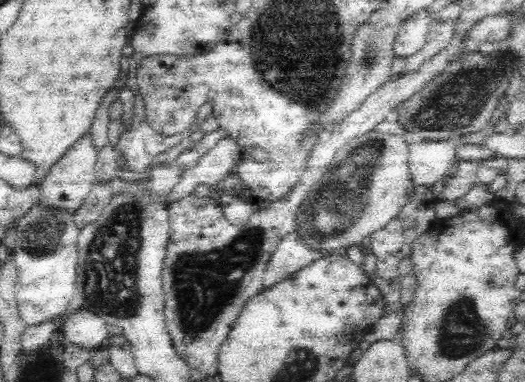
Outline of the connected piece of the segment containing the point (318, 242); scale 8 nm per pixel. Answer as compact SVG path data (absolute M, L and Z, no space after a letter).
M379 129L377 131L372 130L367 137L356 137L352 143L348 143L348 145L344 145L342 149L339 149L333 162L328 166L324 175L312 186L312 189L307 193L304 201L302 201L302 205L295 215L295 232L297 233L298 240L302 241L304 245L309 246L313 250L323 252L324 255L343 253L350 247L360 247L361 241L368 239L374 231L384 227L384 225L386 225L395 215L398 215L398 212L404 207L404 203L408 201L412 190L415 188L409 178L409 144L410 142L402 136L382 132Z

